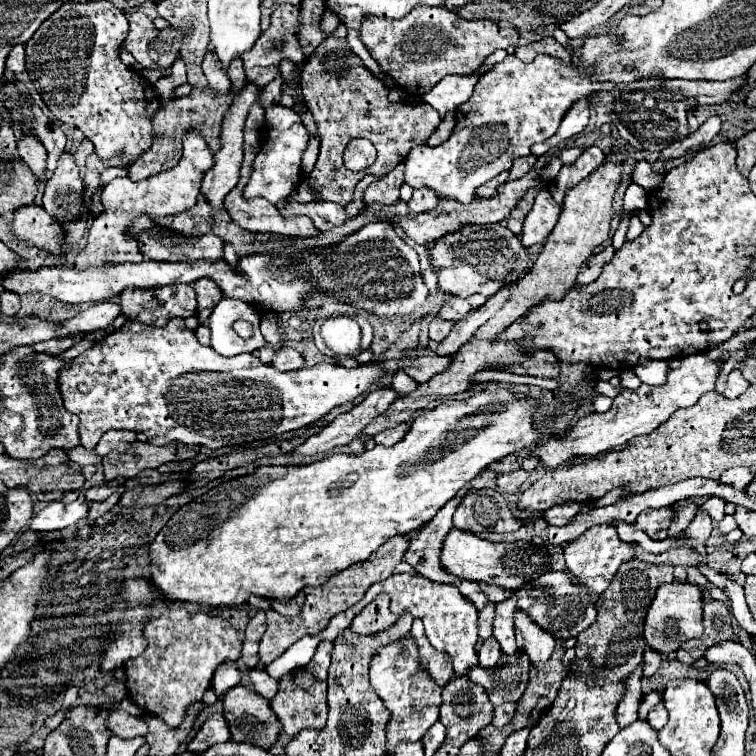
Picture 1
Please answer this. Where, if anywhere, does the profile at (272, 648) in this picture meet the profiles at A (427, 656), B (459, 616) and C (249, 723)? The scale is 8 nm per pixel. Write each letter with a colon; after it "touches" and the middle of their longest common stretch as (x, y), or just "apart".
A: apart
B: touches (375, 583)
C: apart

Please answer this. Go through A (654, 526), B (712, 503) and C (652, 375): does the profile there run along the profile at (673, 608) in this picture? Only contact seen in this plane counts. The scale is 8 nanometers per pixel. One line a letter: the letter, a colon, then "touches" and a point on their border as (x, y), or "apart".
A: apart
B: apart
C: apart

